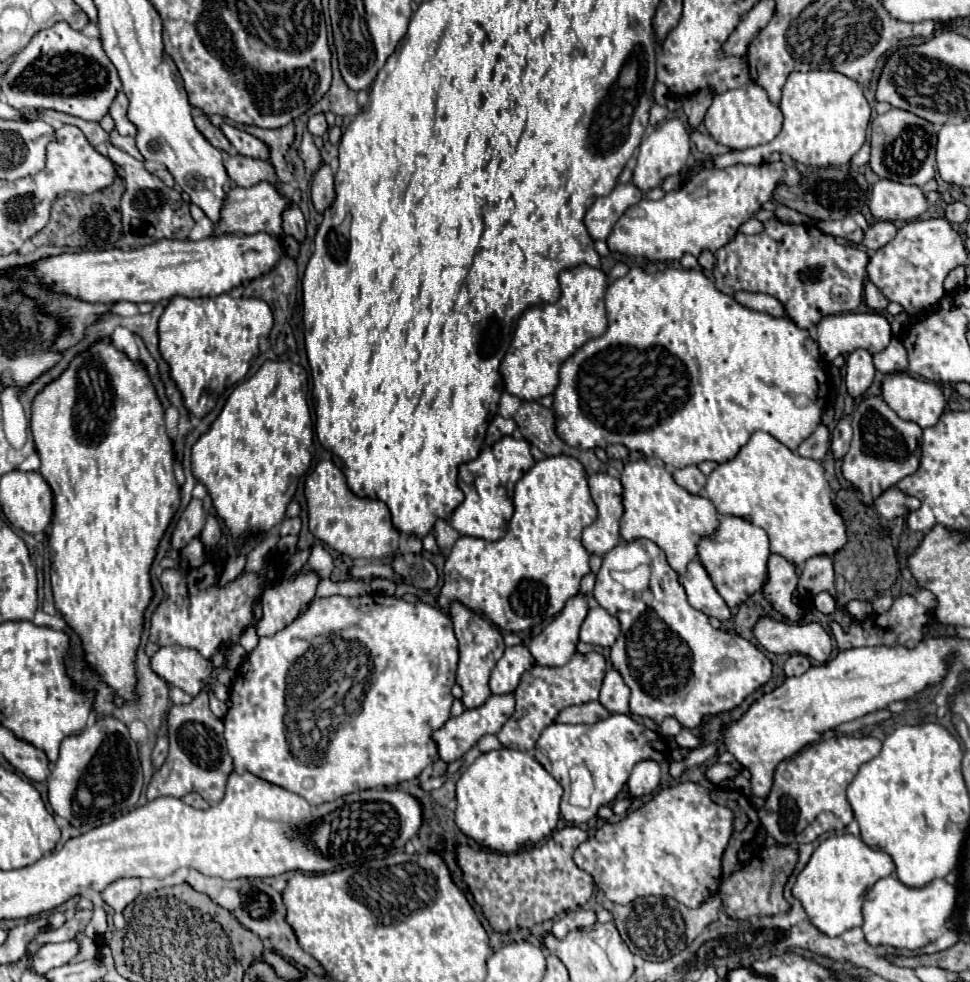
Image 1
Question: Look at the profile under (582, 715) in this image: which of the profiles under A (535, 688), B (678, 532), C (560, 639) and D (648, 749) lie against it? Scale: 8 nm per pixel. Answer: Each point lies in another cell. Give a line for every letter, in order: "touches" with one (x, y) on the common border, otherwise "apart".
A: touches (573, 705)
B: apart
C: apart
D: touches (581, 723)

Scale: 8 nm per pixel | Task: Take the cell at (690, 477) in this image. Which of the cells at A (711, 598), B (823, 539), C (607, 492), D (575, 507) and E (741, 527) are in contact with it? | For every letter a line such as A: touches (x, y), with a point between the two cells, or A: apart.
A: apart
B: touches (705, 485)
C: apart
D: apart
E: apart

